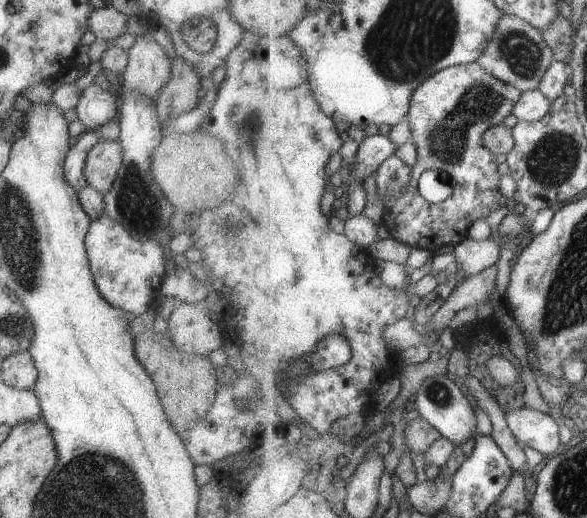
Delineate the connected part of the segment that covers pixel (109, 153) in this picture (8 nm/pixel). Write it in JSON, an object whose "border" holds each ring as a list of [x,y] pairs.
{"border":[[[101,137],[85,159],[84,177],[87,186],[98,190],[102,195],[109,192],[118,176],[122,160],[119,140]]]}

